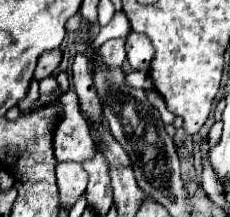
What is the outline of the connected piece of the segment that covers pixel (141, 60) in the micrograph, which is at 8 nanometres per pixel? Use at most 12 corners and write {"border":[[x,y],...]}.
{"border":[[127,35],[133,69],[149,69],[155,49],[145,35]]}

